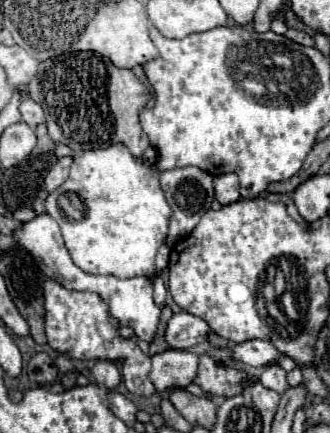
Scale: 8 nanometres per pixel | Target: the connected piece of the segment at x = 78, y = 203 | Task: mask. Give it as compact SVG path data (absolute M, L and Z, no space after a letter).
M114 144L74 156L66 182L46 198L50 214L64 236L78 268L118 278L154 276L154 256L168 234L172 210L158 182L158 168L134 158L126 146Z

